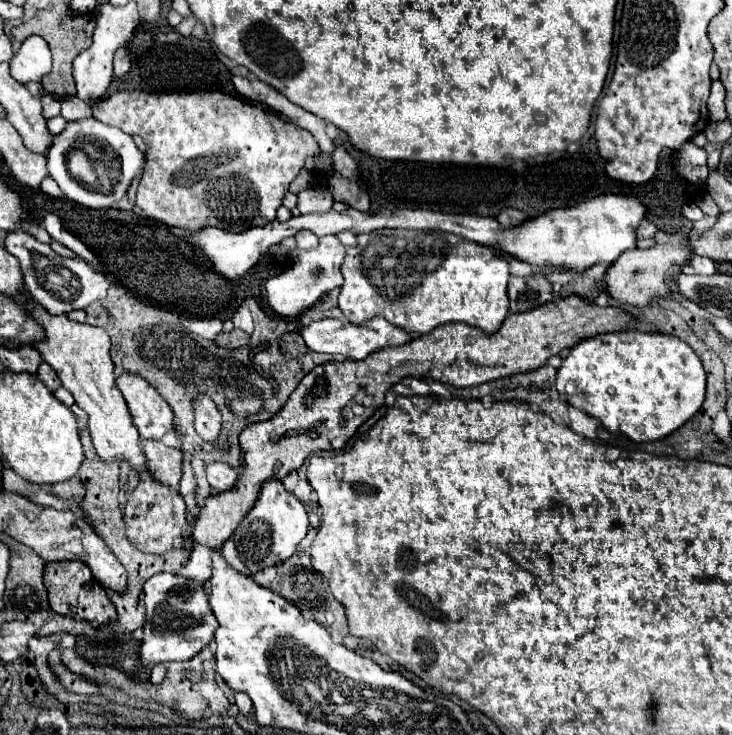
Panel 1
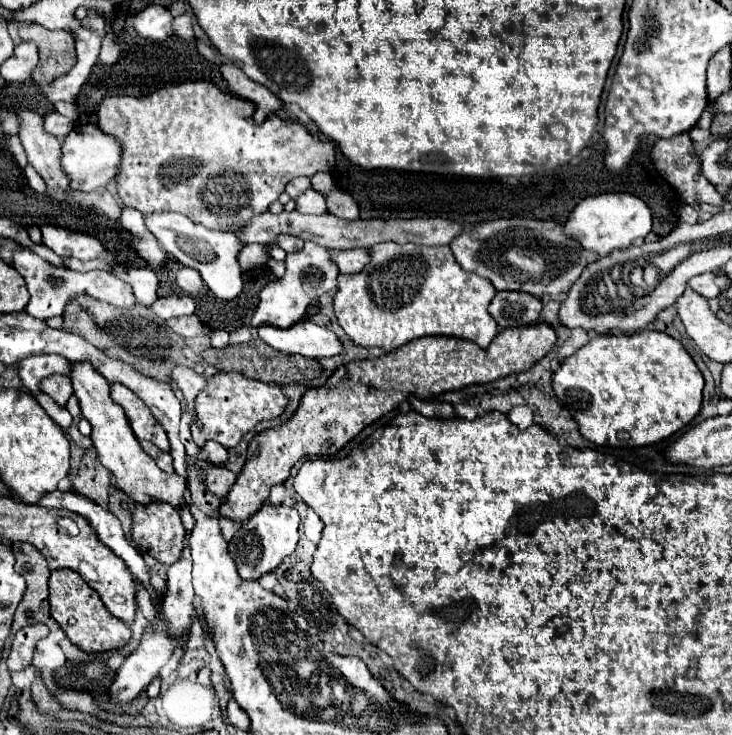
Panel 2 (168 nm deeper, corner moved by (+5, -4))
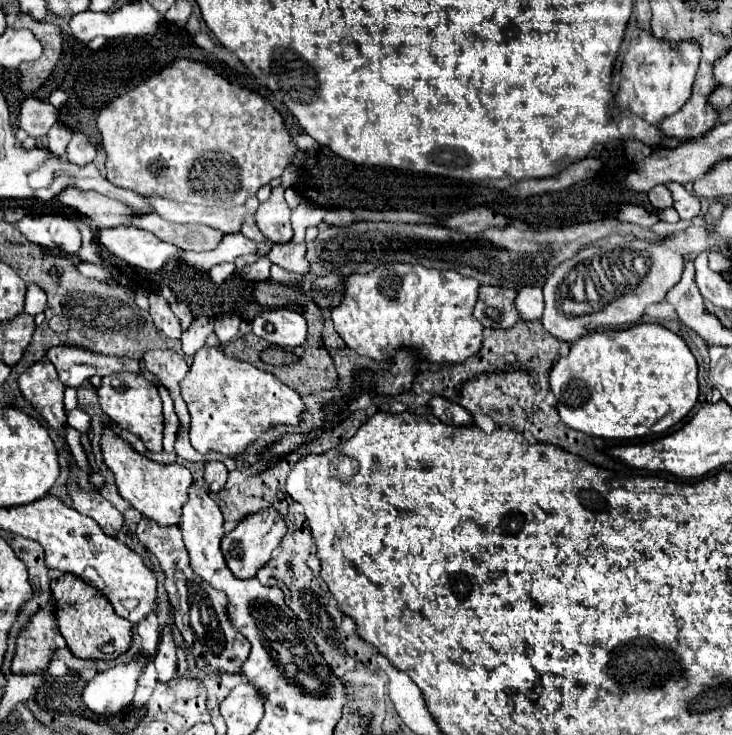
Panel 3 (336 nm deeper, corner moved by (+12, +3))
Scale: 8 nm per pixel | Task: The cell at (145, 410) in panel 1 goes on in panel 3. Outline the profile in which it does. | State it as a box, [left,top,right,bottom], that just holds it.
[98,372,162,452]

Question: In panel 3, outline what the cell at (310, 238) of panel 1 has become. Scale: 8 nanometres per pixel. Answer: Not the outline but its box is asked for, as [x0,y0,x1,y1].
[256,186,290,242]

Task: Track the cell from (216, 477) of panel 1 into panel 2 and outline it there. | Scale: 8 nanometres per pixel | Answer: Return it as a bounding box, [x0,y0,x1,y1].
[205,467,235,499]

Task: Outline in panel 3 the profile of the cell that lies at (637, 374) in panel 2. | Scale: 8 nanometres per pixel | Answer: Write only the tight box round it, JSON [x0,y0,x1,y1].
[550,324,696,440]

